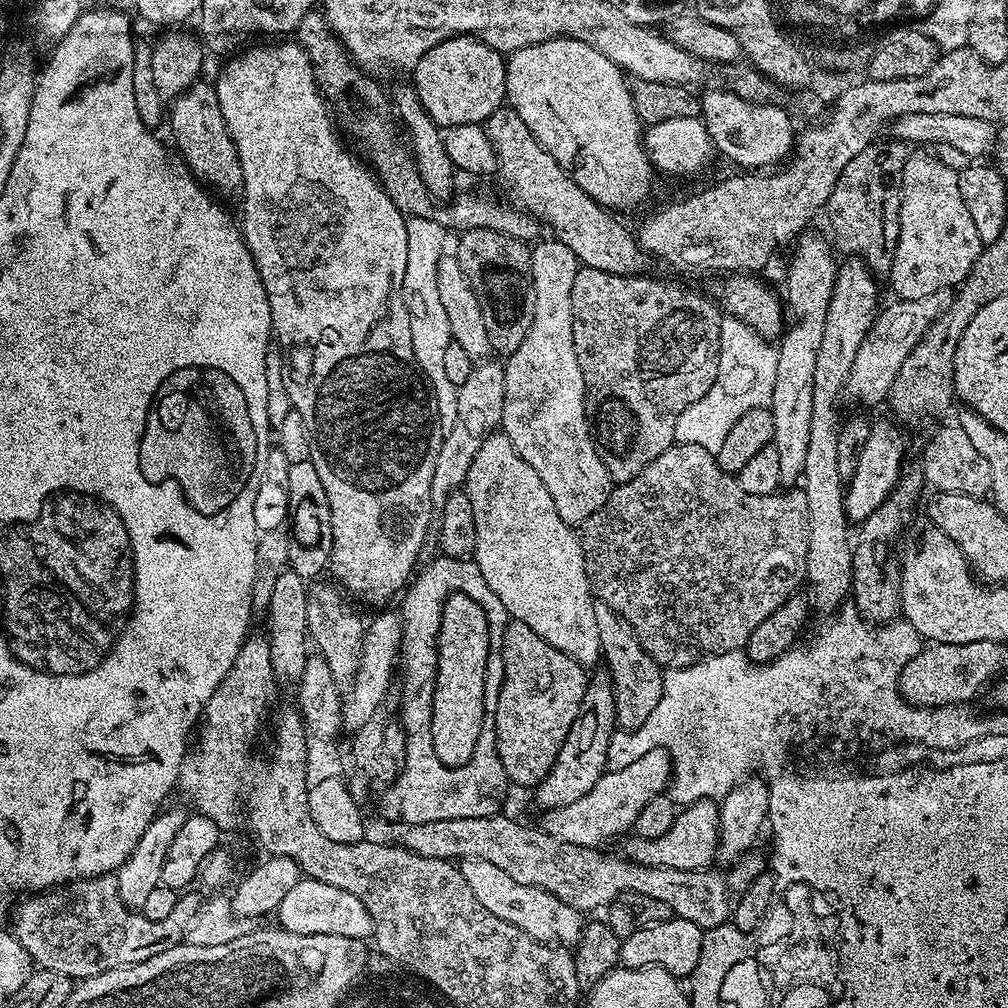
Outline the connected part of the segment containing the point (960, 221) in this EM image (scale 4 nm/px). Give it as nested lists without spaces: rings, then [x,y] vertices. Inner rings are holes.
[[[927,151],[917,152],[920,152],[917,156],[903,161],[900,229],[890,273],[892,288],[901,300],[917,300],[934,296],[943,293],[943,288],[955,289],[972,273],[974,262],[980,257],[982,251],[978,230],[974,230],[974,222],[970,218],[970,210],[966,210],[966,202],[962,202],[962,190],[958,190],[957,169],[946,166],[929,153],[928,157],[924,153]]]

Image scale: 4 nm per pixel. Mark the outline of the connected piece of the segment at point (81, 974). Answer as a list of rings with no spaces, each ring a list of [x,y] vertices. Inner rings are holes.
[[[112,874],[96,876],[92,880],[78,880],[29,895],[21,900],[24,901],[21,902],[20,909],[18,904],[14,912],[14,935],[32,955],[33,965],[37,969],[45,968],[54,974],[70,976],[76,982],[97,976],[106,970],[114,970],[122,964],[146,962],[146,958],[154,958],[154,954],[162,954],[162,950],[170,950],[185,943],[187,930],[192,925],[192,919],[200,911],[202,903],[201,897],[181,895],[171,914],[161,920],[151,920],[144,916],[143,911],[128,907],[127,902],[120,897],[117,877]]]

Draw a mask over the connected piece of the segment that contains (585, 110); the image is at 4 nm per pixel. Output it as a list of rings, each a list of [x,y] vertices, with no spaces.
[[[543,40],[529,48],[511,53],[506,60],[506,100],[518,118],[530,126],[530,134],[578,182],[590,198],[613,213],[636,208],[652,192],[654,169],[644,146],[642,123],[635,110],[633,89],[625,73],[610,62],[606,54],[598,54],[594,46],[577,40]]]

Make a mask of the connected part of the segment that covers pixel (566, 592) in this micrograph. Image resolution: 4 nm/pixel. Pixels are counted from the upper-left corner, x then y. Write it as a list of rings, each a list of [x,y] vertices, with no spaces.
[[[496,430],[484,438],[478,452],[474,454],[462,491],[470,498],[470,506],[474,510],[474,559],[482,570],[482,578],[486,578],[486,586],[490,586],[494,594],[498,594],[498,602],[502,602],[505,613],[515,623],[530,626],[530,630],[534,630],[538,638],[560,652],[565,652],[577,664],[589,666],[588,664],[601,663],[600,622],[597,609],[592,609],[594,597],[592,588],[588,585],[580,537],[573,525],[558,518],[550,490],[542,486],[542,478],[538,478],[534,466],[520,457],[503,431]]]

